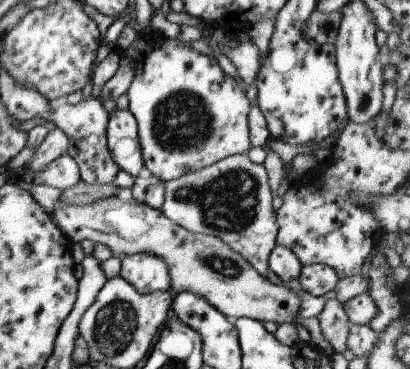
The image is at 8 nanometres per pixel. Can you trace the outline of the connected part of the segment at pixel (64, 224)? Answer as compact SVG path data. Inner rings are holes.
M123 195L88 205L58 200L50 216L72 243L81 243L86 239L100 242L120 259L134 254L160 256L170 270L170 284L175 292L194 292L202 296L231 322L248 317L261 323L294 324L298 328L299 341L310 342L310 331L296 322L302 304L300 296L286 284L280 286L262 276L240 253L218 237L192 234L168 220L160 210Z

